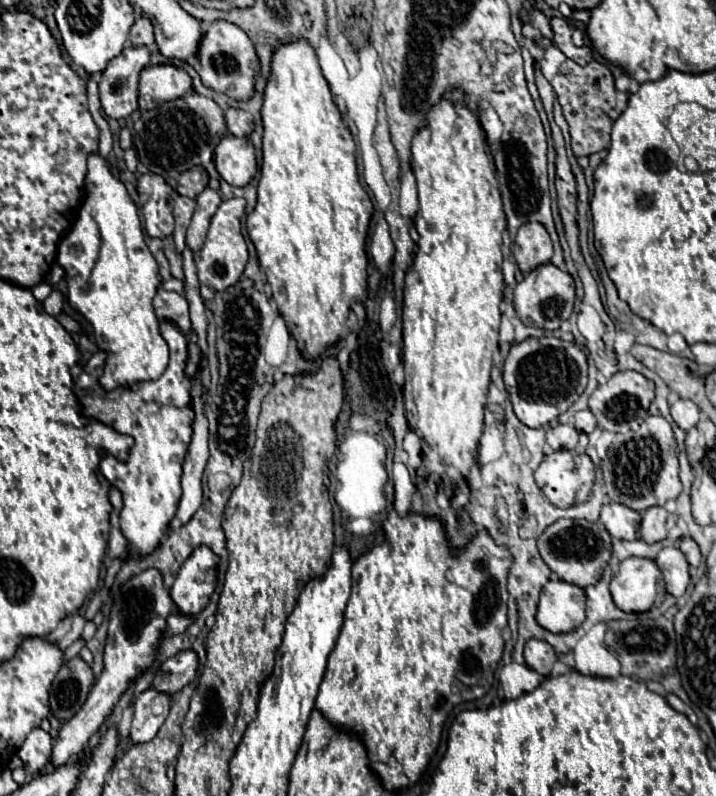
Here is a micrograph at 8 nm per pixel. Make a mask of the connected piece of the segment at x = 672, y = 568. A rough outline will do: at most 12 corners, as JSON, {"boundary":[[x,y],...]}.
{"boundary":[[664,547],[654,561],[668,593],[684,595],[690,567],[684,553]]}

